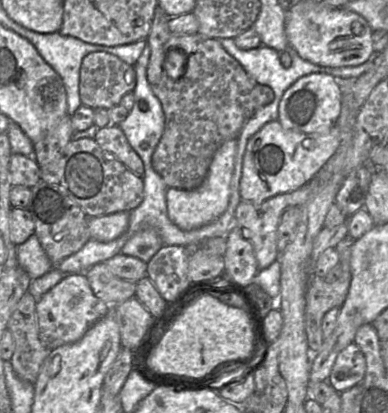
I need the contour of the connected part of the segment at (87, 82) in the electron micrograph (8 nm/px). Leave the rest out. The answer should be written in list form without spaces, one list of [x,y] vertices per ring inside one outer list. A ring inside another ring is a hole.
[[[106,52],[87,54],[81,63],[79,95],[81,104],[92,109],[118,106],[122,97],[136,86],[134,66]]]

